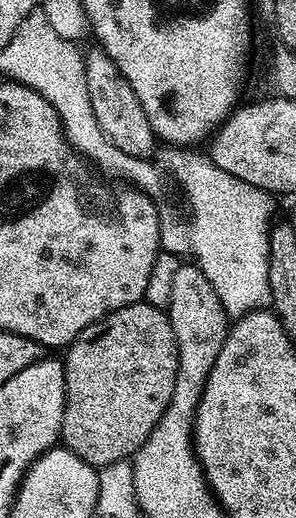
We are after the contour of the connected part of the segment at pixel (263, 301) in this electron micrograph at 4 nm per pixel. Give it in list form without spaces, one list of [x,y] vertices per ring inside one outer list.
[[[172,149],[169,152],[168,167],[172,170],[173,177],[180,182],[180,191],[188,202],[188,247],[192,250],[191,258],[200,267],[200,271],[206,273],[206,281],[214,285],[214,293],[218,293],[222,309],[229,317],[239,317],[247,315],[249,311],[267,308],[272,302],[268,280],[268,231],[274,222],[273,196],[226,173],[226,169],[218,169],[203,154],[195,155],[195,150]]]

